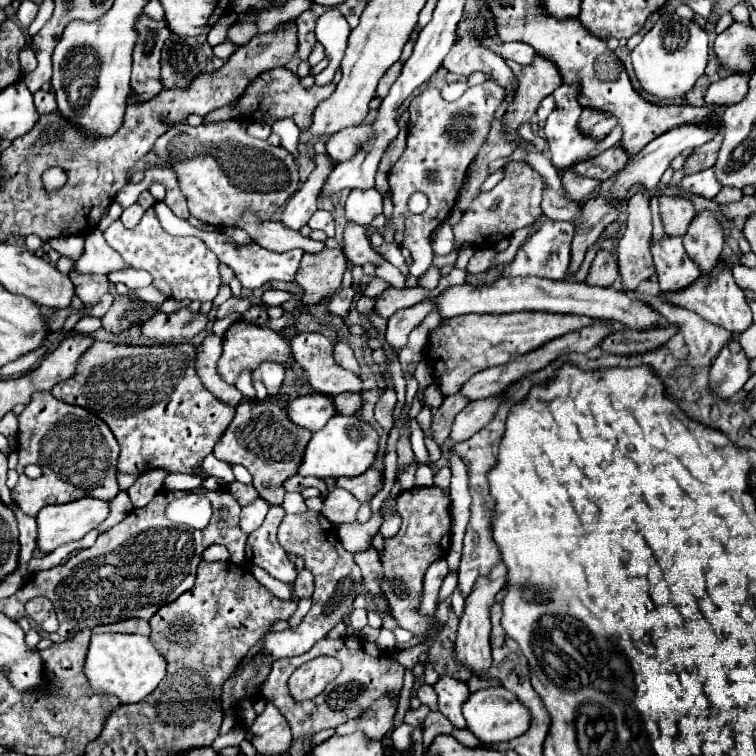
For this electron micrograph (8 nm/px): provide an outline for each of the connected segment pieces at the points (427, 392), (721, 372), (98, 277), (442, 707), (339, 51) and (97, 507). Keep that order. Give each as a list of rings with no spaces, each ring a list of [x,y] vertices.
[[[435,384],[423,390],[423,408],[437,408],[441,402],[443,402],[443,394],[441,390],[437,390]]]
[[[729,340],[729,344],[723,346],[723,350],[719,352],[709,370],[709,376],[711,388],[717,394],[721,394],[721,398],[733,396],[745,386],[745,382],[751,376],[749,358],[737,340]]]
[[[69,274],[75,284],[75,294],[81,298],[85,308],[93,308],[109,292],[109,280],[103,274]]]
[[[441,674],[433,688],[439,696],[439,700],[437,700],[439,712],[445,714],[455,728],[465,728],[465,718],[461,714],[461,704],[469,696],[465,682],[459,682],[447,674]]]
[[[327,10],[319,20],[317,20],[317,40],[323,44],[325,54],[329,58],[329,66],[315,76],[317,84],[329,84],[335,76],[335,70],[341,64],[345,46],[347,46],[347,38],[349,38],[349,24],[343,18],[343,14],[339,10]]]
[[[81,498],[69,504],[45,506],[37,514],[37,548],[41,554],[51,554],[55,548],[81,540],[87,532],[97,528],[109,514],[109,504],[97,498]]]

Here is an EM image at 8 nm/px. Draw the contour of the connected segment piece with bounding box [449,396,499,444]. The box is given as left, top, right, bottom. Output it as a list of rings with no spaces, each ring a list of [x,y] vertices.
[[[491,396],[487,400],[477,400],[477,402],[469,402],[465,406],[465,410],[461,410],[453,424],[451,424],[451,434],[449,434],[449,440],[451,444],[457,444],[457,442],[465,442],[467,438],[471,438],[475,432],[479,432],[495,414],[497,410],[497,396]]]

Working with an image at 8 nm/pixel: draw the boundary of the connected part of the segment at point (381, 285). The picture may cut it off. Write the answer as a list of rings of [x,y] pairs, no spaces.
[[[373,278],[373,280],[365,286],[363,296],[367,296],[367,298],[375,298],[375,296],[377,296],[377,294],[381,294],[387,286],[389,286],[387,282],[383,282],[383,280],[379,280],[379,278]]]

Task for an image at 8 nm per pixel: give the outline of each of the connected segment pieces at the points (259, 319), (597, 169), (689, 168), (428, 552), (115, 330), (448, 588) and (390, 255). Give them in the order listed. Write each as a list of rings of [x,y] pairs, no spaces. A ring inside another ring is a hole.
[[[251,306],[241,318],[251,322],[251,324],[265,324],[267,322],[267,312],[263,308],[259,308],[259,306]]]
[[[617,142],[613,148],[607,148],[605,152],[601,152],[599,156],[579,162],[577,166],[573,166],[573,170],[577,174],[597,178],[604,182],[612,178],[621,168],[625,168],[625,162],[629,160],[629,154],[623,152],[621,142]]]
[[[717,134],[717,138],[709,140],[705,146],[695,148],[693,154],[685,162],[685,172],[687,174],[693,174],[697,170],[703,170],[703,168],[713,166],[715,160],[717,160],[717,152],[719,152],[721,144],[723,144],[723,134]]]
[[[411,488],[397,496],[397,510],[403,518],[401,530],[385,538],[385,550],[381,554],[383,578],[381,578],[381,596],[389,606],[389,614],[405,630],[411,630],[415,636],[425,636],[429,630],[437,630],[437,624],[431,616],[419,616],[417,606],[423,594],[423,574],[431,562],[447,556],[449,552],[449,534],[451,534],[451,512],[449,500],[443,496],[441,488]]]
[[[119,296],[115,302],[113,302],[113,306],[109,308],[109,312],[101,318],[101,322],[103,322],[103,328],[107,330],[107,332],[111,332],[111,334],[119,334],[119,332],[123,332],[123,330],[127,330],[131,324],[125,320],[125,310],[131,310],[131,308],[141,308],[143,304],[131,304],[129,302],[129,298],[123,298],[123,296]]]
[[[451,570],[451,572],[445,576],[443,584],[441,584],[441,590],[439,590],[439,600],[445,600],[445,596],[449,596],[449,594],[455,590],[455,586],[457,586],[457,574]]]
[[[375,232],[371,238],[371,246],[377,254],[381,254],[385,260],[389,260],[393,266],[397,266],[403,274],[407,274],[407,264],[405,264],[405,258],[401,256],[401,250],[397,244],[389,244],[385,242],[381,234]]]

